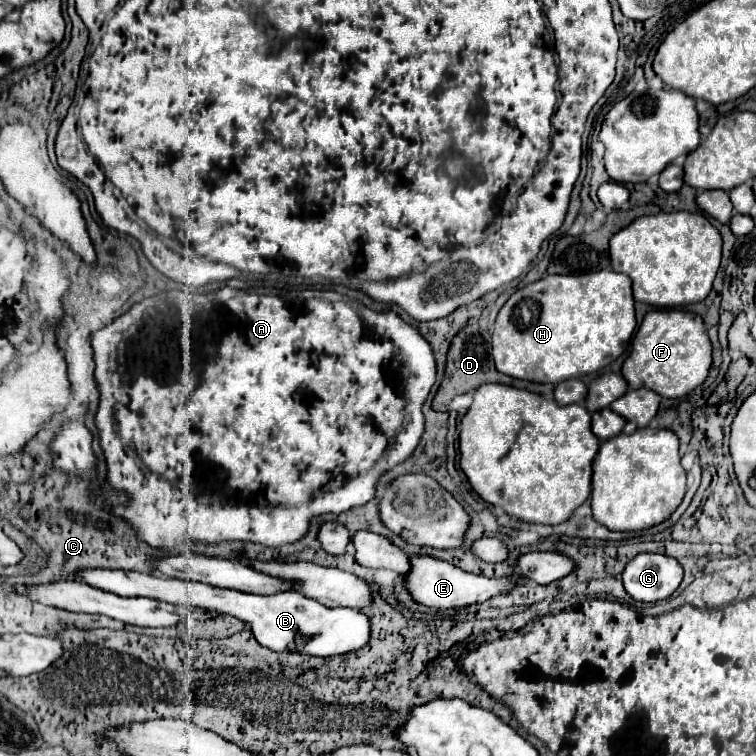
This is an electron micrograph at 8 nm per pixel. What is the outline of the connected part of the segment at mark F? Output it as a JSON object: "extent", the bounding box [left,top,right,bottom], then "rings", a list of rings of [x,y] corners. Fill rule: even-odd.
{"extent":[622,309,712,399],"rings":[[[654,309],[644,315],[632,351],[622,365],[622,377],[630,387],[652,389],[660,397],[678,399],[704,383],[712,365],[712,345],[700,315],[680,309]]]}

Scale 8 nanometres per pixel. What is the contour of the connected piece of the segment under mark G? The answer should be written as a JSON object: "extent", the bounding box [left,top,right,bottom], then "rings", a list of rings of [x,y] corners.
{"extent":[622,553,682,601],"rings":[[[640,553],[622,571],[626,593],[638,601],[660,601],[670,597],[682,581],[682,565],[668,555]]]}

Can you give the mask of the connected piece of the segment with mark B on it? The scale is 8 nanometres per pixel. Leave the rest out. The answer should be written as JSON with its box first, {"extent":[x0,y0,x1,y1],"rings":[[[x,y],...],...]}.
{"extent":[72,569,370,657],"rings":[[[78,569],[74,571],[72,579],[98,587],[102,591],[118,593],[122,597],[150,597],[174,605],[192,605],[214,613],[234,615],[244,623],[250,623],[256,641],[272,651],[292,651],[292,653],[330,657],[330,655],[344,655],[356,651],[364,647],[370,639],[370,619],[362,611],[350,607],[332,609],[314,599],[302,597],[296,591],[254,595],[234,589],[220,589],[206,583],[188,583],[182,579],[170,579],[138,571],[122,571],[122,569]]]}

